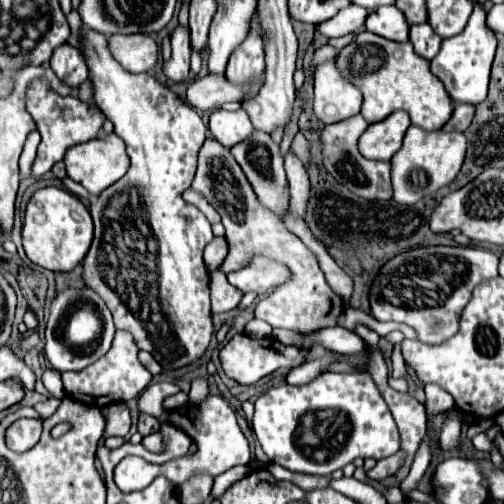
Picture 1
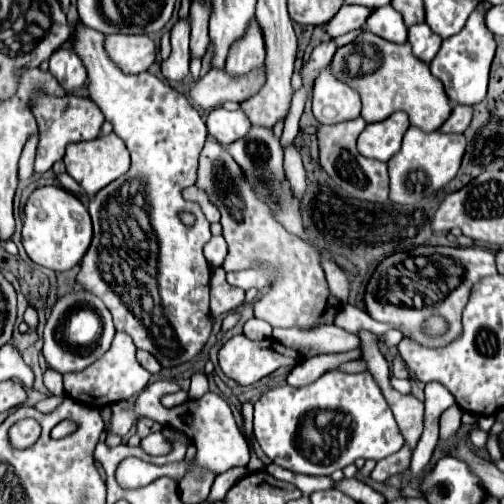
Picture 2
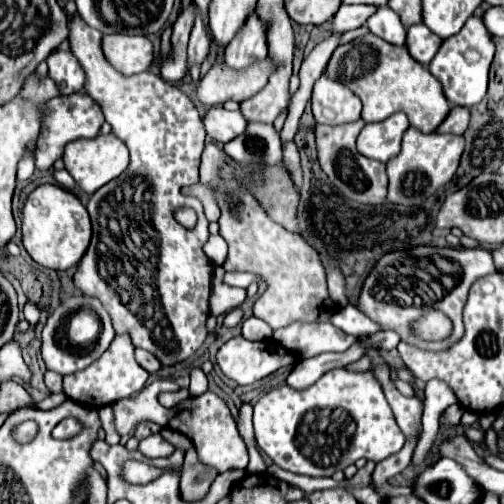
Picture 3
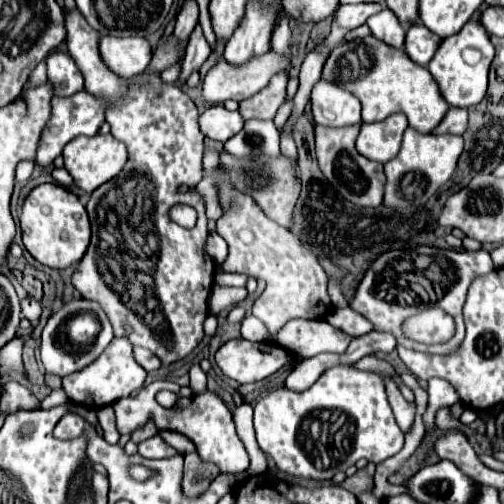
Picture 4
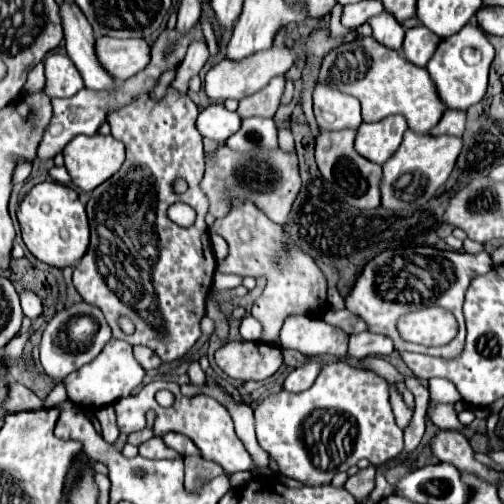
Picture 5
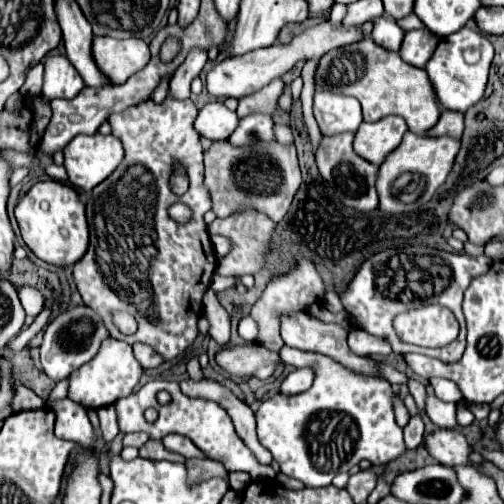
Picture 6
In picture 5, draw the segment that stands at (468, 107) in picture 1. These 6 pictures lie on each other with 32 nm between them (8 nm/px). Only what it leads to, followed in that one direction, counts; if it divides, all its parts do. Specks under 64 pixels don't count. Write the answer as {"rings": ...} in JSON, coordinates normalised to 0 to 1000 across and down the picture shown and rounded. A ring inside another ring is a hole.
{"rings":[[[881,218],[873,242],[853,258],[857,270],[877,270],[877,266],[893,266],[893,270],[917,270],[925,250],[925,222],[905,222],[905,218]]]}

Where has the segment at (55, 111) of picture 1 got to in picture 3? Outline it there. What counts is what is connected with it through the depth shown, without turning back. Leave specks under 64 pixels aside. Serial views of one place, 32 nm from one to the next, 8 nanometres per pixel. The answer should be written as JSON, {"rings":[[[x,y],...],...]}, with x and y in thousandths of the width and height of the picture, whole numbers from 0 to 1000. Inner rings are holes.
{"rings":[[[155,183],[147,190],[111,190],[95,202],[91,234],[79,258],[75,294],[71,294],[71,333],[95,337],[127,302],[127,290],[143,278],[155,278],[163,270],[187,274],[198,262],[198,250],[206,246],[202,214],[190,198],[183,198],[171,183]]]}

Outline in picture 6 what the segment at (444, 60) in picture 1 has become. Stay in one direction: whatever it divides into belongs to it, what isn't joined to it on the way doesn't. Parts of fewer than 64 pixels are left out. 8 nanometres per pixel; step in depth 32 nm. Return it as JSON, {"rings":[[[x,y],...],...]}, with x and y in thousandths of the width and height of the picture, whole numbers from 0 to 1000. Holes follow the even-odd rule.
{"rings":[[[921,52],[917,60],[877,75],[869,83],[865,103],[857,107],[857,115],[841,135],[857,163],[869,206],[885,218],[905,218],[905,222],[925,222],[933,210],[940,210],[960,187],[976,111],[980,95],[952,60]]]}

